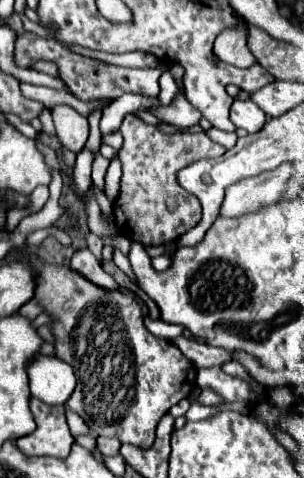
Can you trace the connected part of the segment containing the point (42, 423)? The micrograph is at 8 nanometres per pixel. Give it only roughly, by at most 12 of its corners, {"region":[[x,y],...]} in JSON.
{"region":[[30,398],[36,430],[16,440],[26,456],[66,458],[74,438],[64,406]]}

